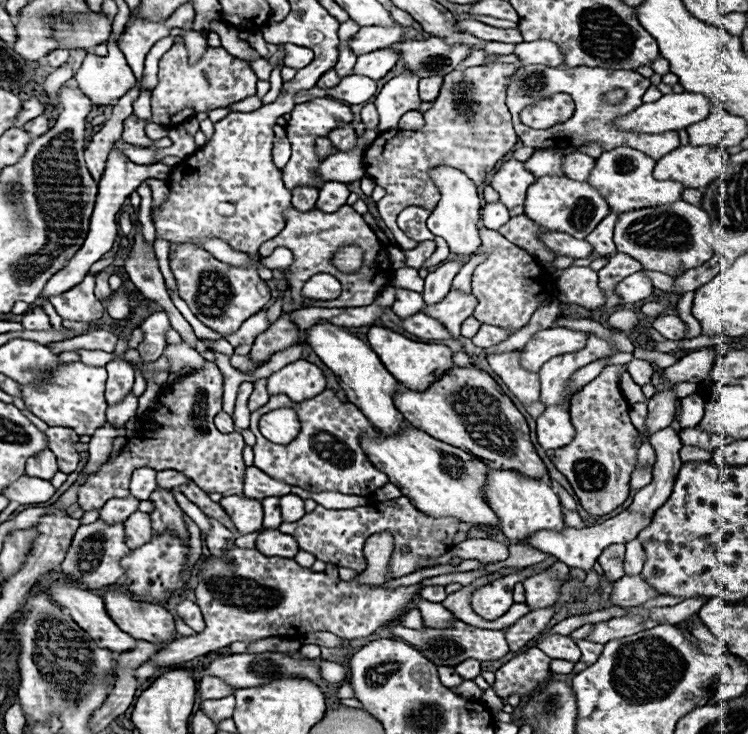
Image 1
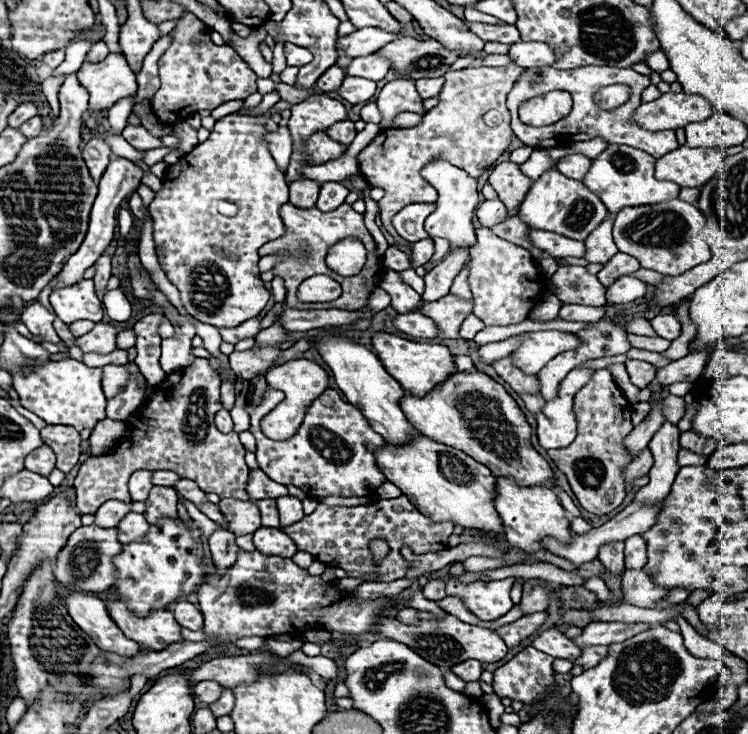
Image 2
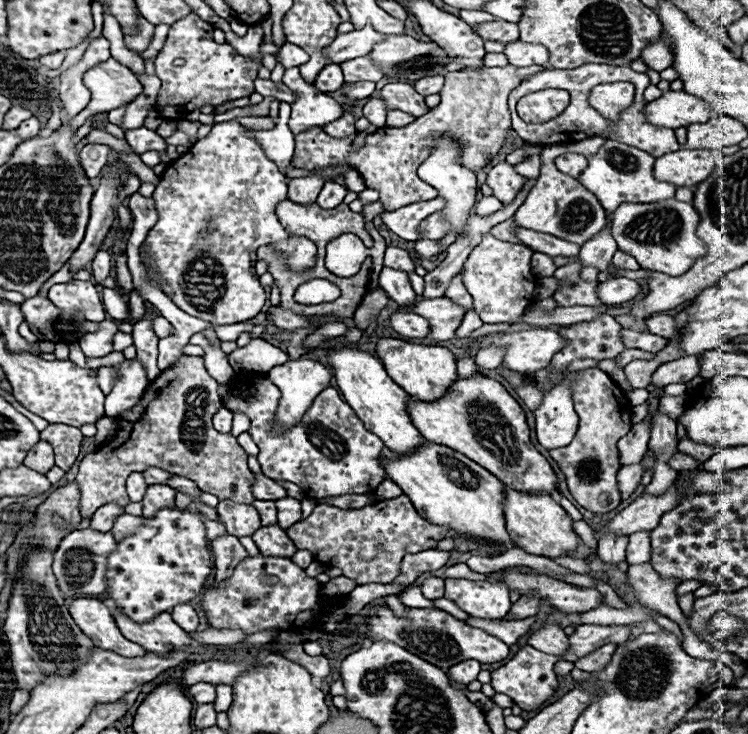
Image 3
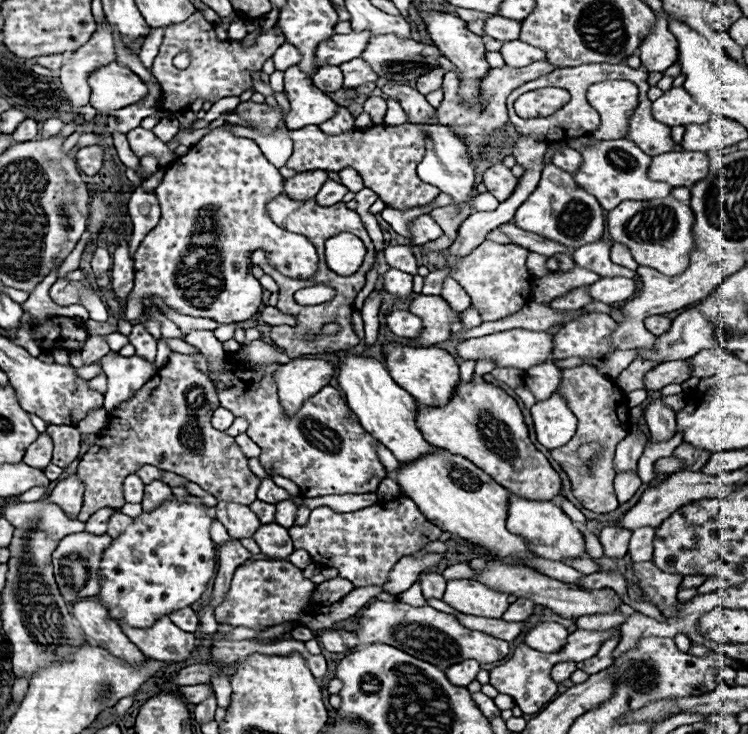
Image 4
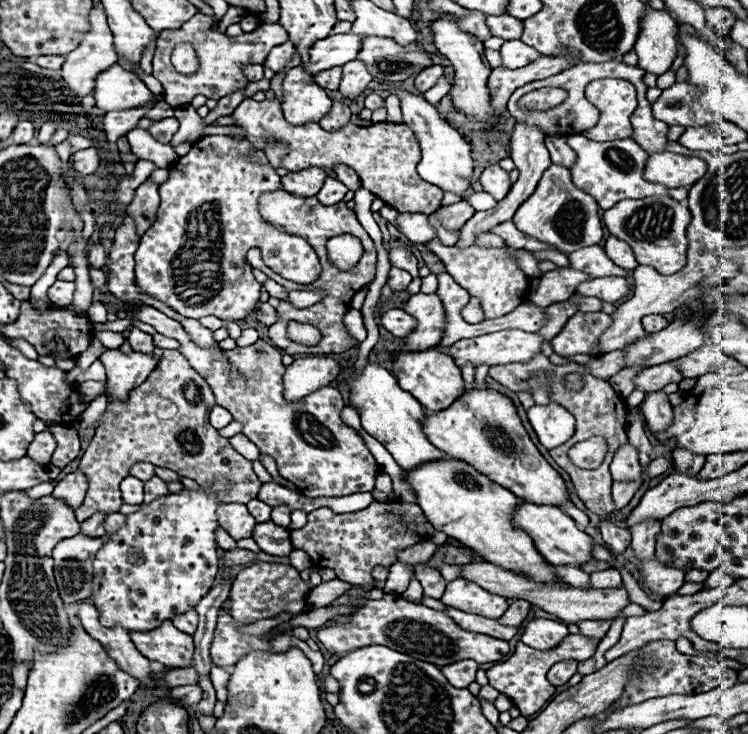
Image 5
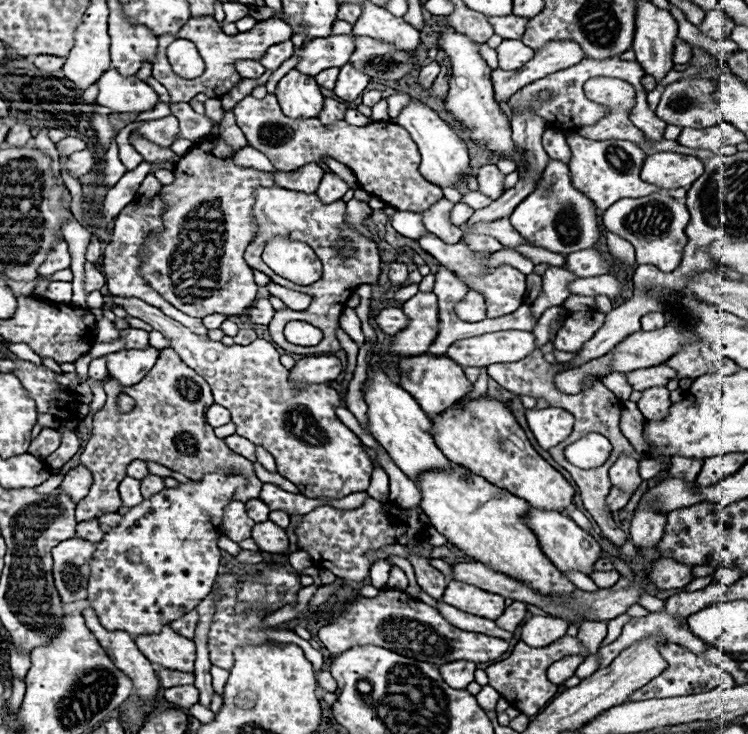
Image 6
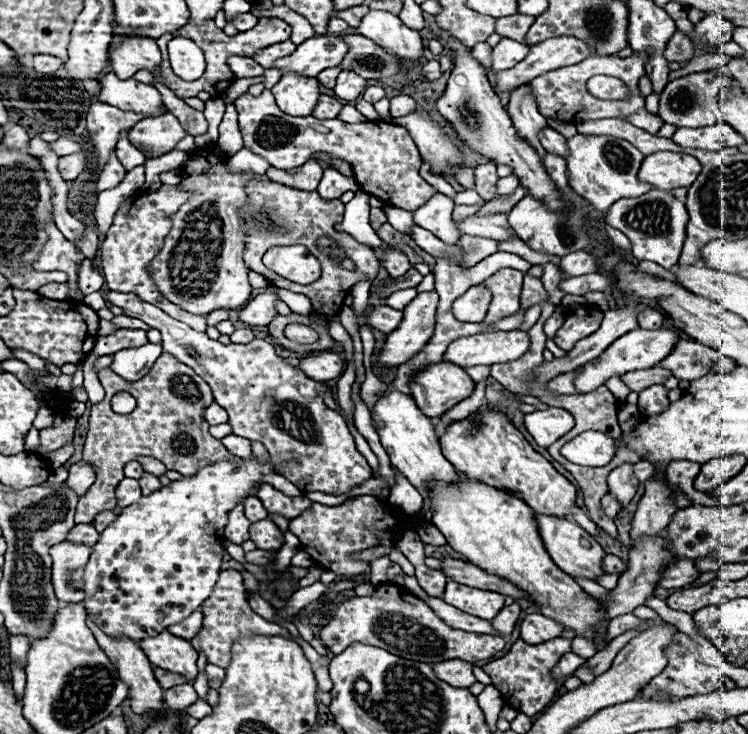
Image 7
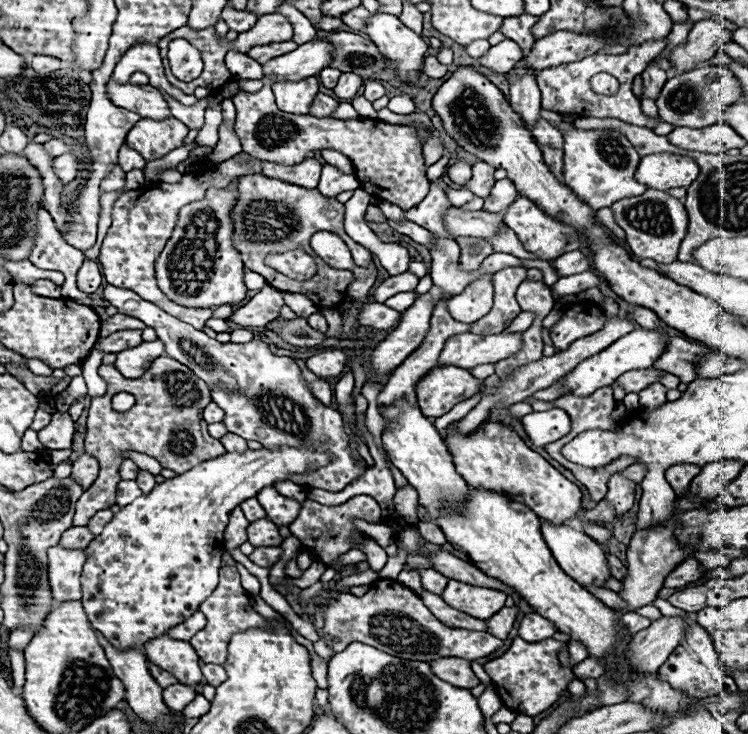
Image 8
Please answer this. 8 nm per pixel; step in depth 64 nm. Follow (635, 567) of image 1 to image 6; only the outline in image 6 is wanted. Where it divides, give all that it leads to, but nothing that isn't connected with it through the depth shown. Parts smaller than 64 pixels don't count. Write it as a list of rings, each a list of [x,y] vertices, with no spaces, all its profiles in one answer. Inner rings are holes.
[[[640,510],[634,514],[632,524],[630,524],[630,538],[638,550],[652,550],[662,534],[664,534],[664,522],[666,516],[650,512],[650,510]]]

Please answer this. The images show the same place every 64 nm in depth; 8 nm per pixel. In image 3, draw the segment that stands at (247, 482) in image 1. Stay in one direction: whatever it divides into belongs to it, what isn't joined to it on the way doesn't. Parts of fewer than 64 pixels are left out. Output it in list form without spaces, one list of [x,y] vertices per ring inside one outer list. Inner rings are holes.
[[[256,474],[252,494],[256,500],[278,500],[286,496],[286,490],[278,482],[272,482],[270,478],[266,478],[264,474]]]

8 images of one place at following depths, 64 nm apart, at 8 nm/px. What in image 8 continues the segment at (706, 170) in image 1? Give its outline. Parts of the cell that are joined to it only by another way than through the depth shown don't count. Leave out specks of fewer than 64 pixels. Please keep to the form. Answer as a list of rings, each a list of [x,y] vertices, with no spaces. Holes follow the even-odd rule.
[[[668,152],[644,156],[636,170],[636,180],[656,190],[688,188],[700,174],[700,166],[692,158],[688,160],[682,158],[684,156],[680,154]]]

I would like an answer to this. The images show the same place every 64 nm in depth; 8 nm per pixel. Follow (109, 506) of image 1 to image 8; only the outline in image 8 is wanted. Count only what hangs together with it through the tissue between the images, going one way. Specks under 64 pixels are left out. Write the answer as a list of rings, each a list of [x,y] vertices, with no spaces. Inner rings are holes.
[[[72,526],[62,534],[60,544],[72,546],[72,548],[86,548],[92,542],[92,538],[94,538],[94,534],[86,526]]]

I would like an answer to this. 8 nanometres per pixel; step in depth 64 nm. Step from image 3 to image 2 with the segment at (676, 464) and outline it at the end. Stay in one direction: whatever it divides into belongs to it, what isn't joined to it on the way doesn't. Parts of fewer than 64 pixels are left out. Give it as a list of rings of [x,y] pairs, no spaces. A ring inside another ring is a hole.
[[[682,448],[680,450],[680,454],[678,454],[678,464],[680,466],[696,466],[696,464],[700,464],[700,462],[708,462],[708,458],[706,456],[700,456],[700,454],[696,454],[696,452],[690,452],[690,450],[686,450],[686,448]]]

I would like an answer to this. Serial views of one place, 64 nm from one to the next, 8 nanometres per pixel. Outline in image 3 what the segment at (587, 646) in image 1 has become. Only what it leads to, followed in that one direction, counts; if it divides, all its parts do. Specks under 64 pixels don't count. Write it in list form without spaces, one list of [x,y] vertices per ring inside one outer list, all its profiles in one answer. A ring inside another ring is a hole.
[[[604,644],[602,648],[590,652],[588,656],[576,660],[576,668],[584,670],[584,672],[592,672],[592,670],[600,670],[600,666],[608,664],[608,658],[612,658],[612,650],[616,648],[616,644]]]

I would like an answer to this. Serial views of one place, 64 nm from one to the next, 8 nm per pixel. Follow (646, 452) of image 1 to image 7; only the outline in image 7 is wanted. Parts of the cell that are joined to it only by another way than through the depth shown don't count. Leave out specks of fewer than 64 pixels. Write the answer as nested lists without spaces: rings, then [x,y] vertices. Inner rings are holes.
[[[606,494],[606,496],[602,498],[602,508],[606,510],[606,514],[608,514],[610,518],[614,518],[614,516],[622,510],[622,504],[620,504],[612,494]]]

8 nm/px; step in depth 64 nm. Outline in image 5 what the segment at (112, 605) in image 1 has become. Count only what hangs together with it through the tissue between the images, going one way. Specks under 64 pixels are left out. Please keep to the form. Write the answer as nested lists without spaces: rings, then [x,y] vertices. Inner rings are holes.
[[[170,620],[150,632],[128,632],[136,648],[148,658],[156,660],[168,668],[184,668],[192,664],[194,642],[190,634],[180,632]]]

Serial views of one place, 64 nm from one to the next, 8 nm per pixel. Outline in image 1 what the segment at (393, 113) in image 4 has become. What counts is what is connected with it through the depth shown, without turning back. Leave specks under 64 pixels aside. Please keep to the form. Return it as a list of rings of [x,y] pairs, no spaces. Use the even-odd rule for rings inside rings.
[[[416,110],[416,112],[406,112],[400,118],[400,128],[402,130],[420,130],[424,126],[424,116]]]

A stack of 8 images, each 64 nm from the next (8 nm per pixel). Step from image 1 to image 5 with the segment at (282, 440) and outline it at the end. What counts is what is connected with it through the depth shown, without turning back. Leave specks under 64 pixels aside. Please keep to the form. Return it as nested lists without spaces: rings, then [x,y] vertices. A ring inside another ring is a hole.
[[[308,356],[294,360],[290,366],[286,366],[286,372],[282,376],[284,400],[298,402],[300,398],[320,390],[320,386],[330,384],[338,374],[340,366],[332,358]]]

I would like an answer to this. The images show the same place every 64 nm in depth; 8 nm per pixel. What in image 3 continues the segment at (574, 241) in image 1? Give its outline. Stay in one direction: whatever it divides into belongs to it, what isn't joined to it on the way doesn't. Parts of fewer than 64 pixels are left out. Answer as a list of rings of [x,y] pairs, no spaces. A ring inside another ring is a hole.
[[[518,228],[516,236],[522,240],[524,246],[532,248],[534,252],[542,252],[548,254],[552,258],[556,256],[578,256],[580,254],[580,246],[562,238],[554,238],[552,234],[542,234],[536,230],[526,230],[526,228]]]

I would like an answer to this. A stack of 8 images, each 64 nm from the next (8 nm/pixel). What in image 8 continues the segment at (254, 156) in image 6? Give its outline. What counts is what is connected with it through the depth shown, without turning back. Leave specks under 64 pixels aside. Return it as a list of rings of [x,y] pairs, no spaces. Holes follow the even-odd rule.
[[[230,158],[226,162],[220,162],[212,174],[200,174],[202,180],[196,180],[196,174],[184,174],[180,182],[176,182],[176,184],[162,182],[154,190],[143,191],[144,194],[140,190],[132,190],[132,192],[121,190],[125,184],[125,174],[122,168],[116,164],[112,168],[112,172],[100,184],[100,190],[104,190],[104,192],[122,192],[114,204],[112,226],[104,238],[104,244],[102,244],[100,256],[98,256],[98,260],[102,264],[104,280],[110,286],[136,292],[138,296],[142,296],[148,302],[154,302],[156,306],[160,306],[164,312],[172,314],[174,318],[180,318],[180,320],[188,322],[190,326],[196,326],[202,330],[206,320],[212,316],[212,308],[186,308],[186,306],[180,306],[180,304],[168,300],[156,286],[154,262],[176,226],[176,214],[178,214],[180,206],[184,206],[188,202],[196,202],[198,198],[204,198],[204,190],[208,186],[224,186],[224,182],[230,182],[230,178],[234,178],[234,176],[238,178],[244,174],[262,174],[262,164],[256,158],[250,158],[246,164],[238,162],[238,158]]]

